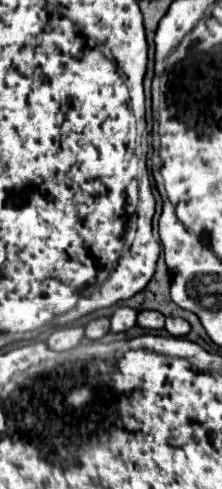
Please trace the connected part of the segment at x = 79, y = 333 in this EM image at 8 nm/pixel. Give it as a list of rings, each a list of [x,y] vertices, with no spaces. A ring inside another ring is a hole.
[[[68,326],[68,328],[56,328],[48,340],[46,346],[54,352],[64,352],[64,350],[72,350],[76,348],[84,338],[84,328],[80,326]]]

